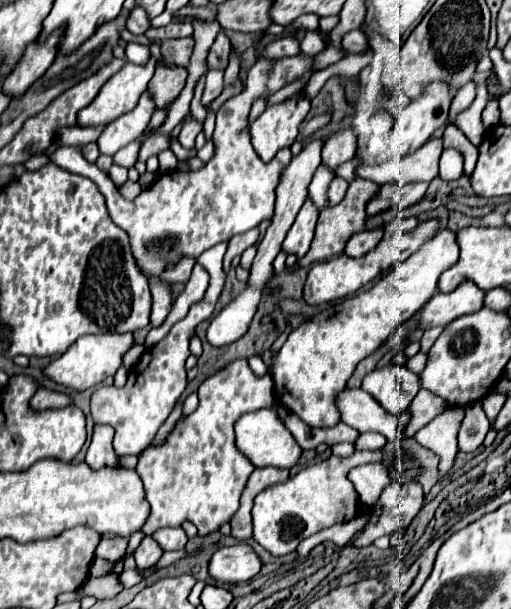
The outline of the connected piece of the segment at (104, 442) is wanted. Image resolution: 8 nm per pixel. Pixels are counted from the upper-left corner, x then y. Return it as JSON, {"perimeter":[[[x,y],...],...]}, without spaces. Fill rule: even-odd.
{"perimeter":[[[94,425],[93,436],[85,463],[97,471],[103,467],[121,467],[119,457],[113,451],[113,428],[109,425]]]}

